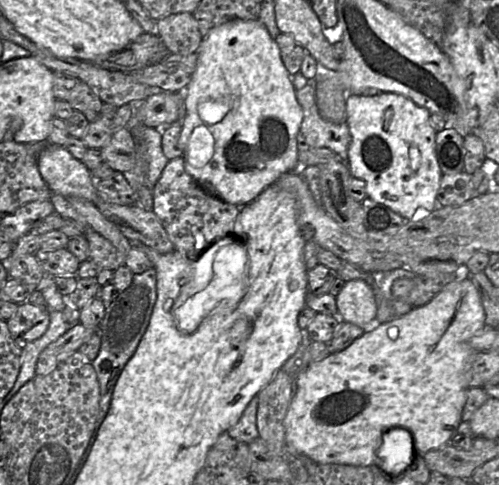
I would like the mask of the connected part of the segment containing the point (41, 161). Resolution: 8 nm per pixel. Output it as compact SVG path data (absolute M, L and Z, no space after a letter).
M49 144L37 156L37 164L52 193L80 197L97 203L98 191L92 173L64 146Z

